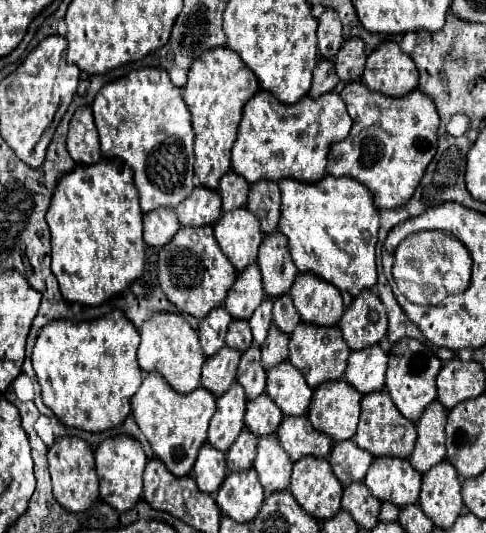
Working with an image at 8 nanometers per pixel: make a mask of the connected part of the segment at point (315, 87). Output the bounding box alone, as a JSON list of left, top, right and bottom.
[311,60,339,98]

